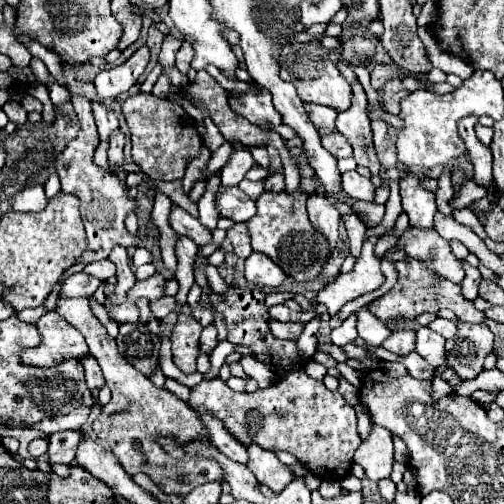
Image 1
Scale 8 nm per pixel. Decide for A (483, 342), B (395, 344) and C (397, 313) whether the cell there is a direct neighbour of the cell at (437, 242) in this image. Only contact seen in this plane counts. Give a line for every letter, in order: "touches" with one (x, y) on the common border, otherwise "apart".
A: apart
B: apart
C: touches (434, 269)

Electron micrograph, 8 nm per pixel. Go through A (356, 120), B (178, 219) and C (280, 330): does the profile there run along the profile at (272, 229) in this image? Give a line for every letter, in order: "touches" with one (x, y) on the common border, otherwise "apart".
A: apart
B: apart
C: apart

